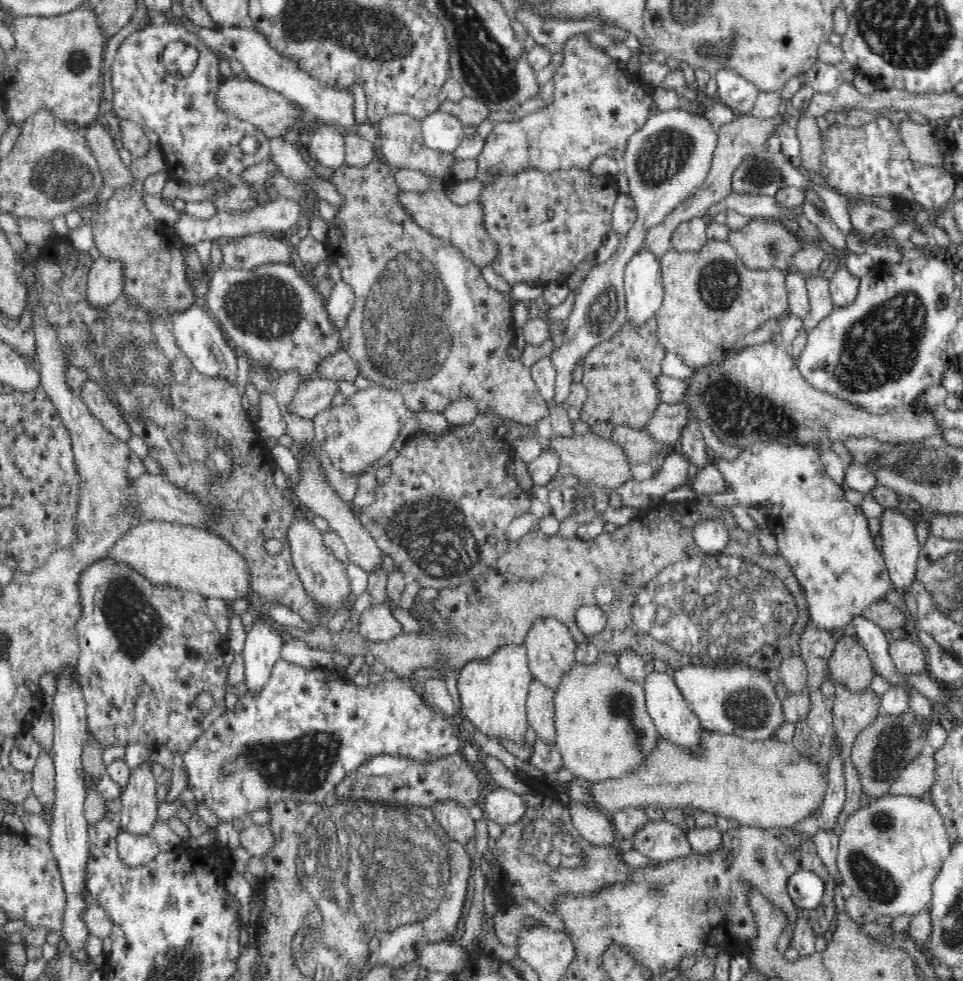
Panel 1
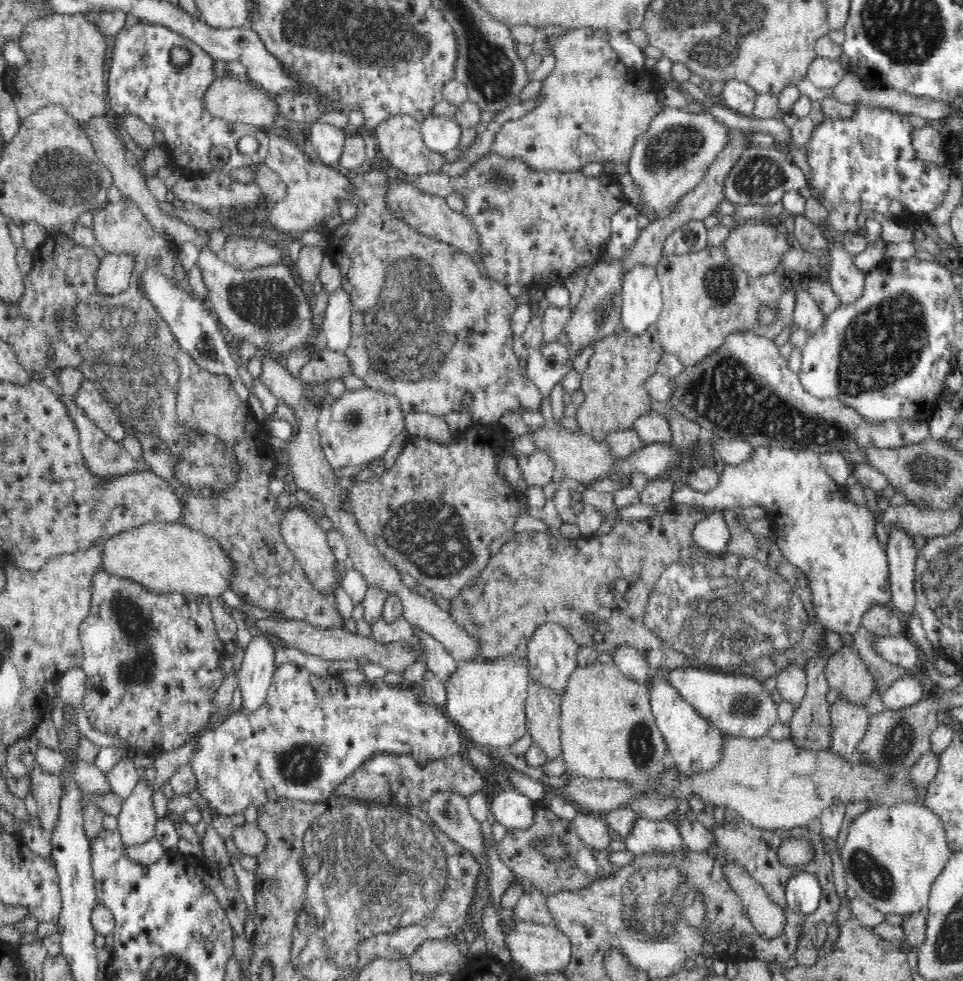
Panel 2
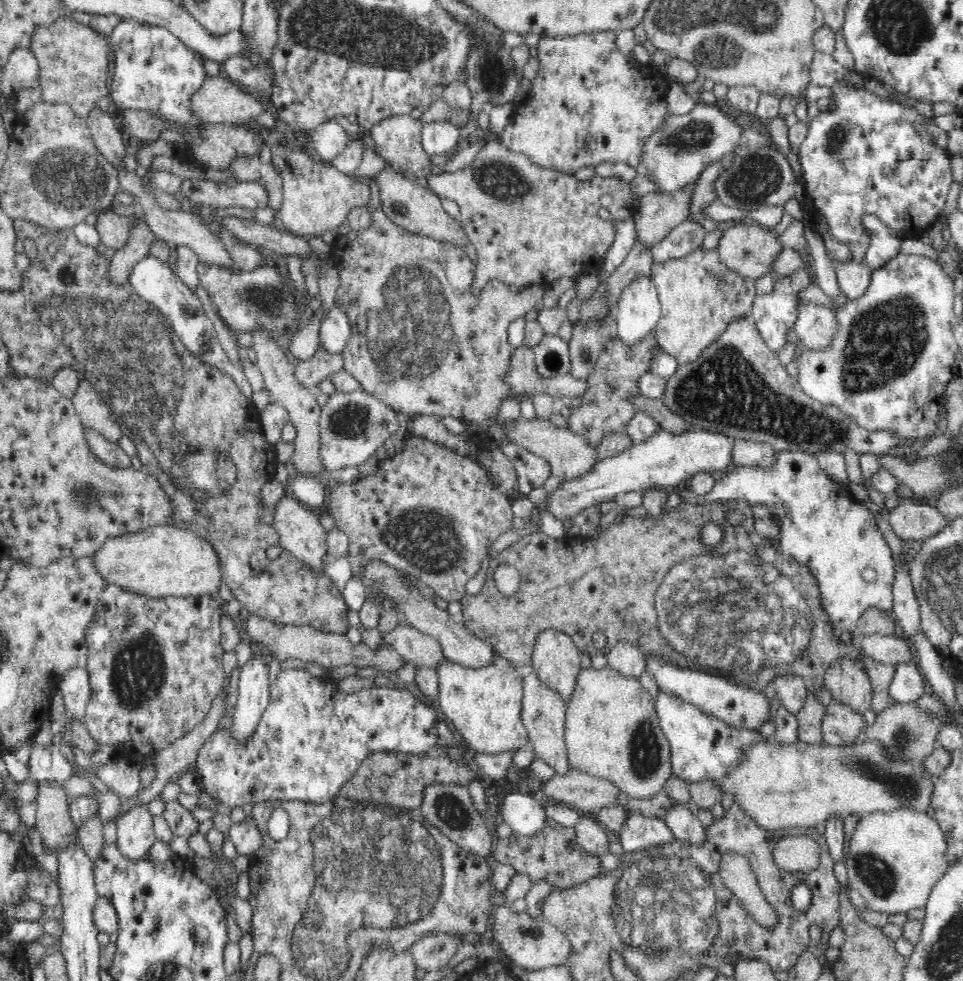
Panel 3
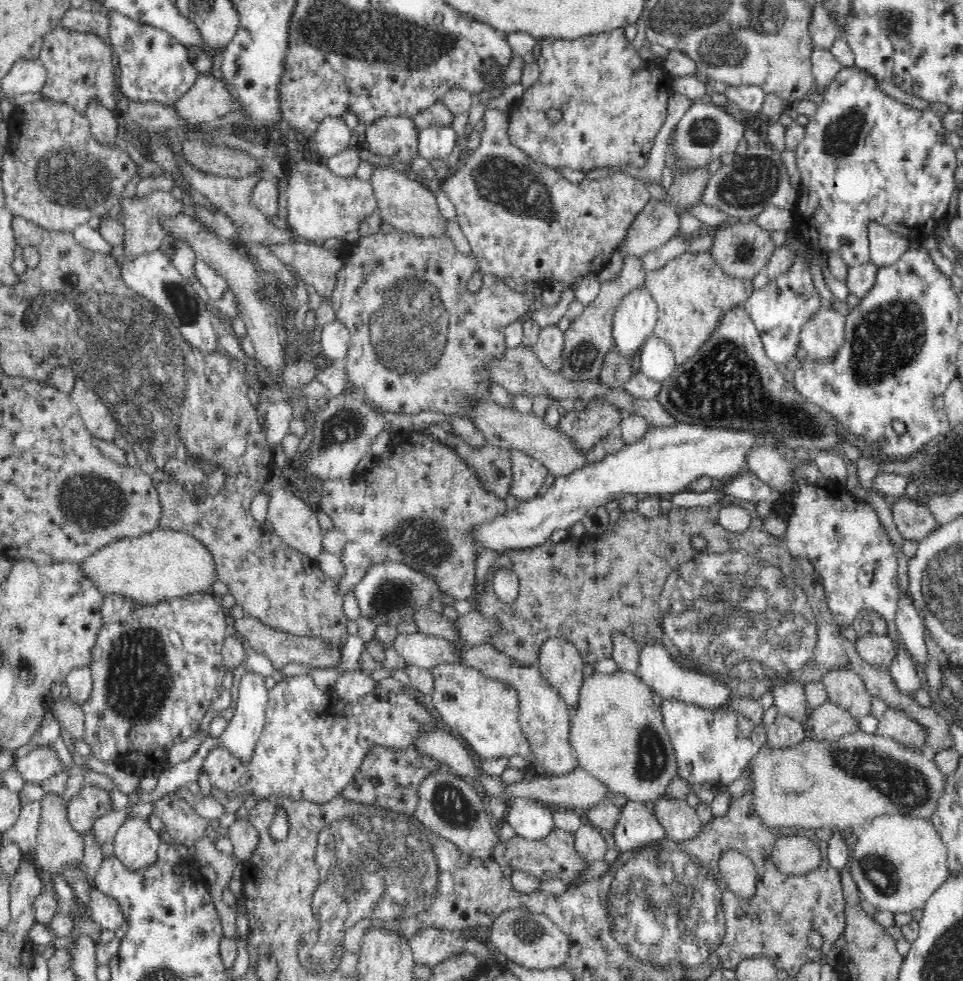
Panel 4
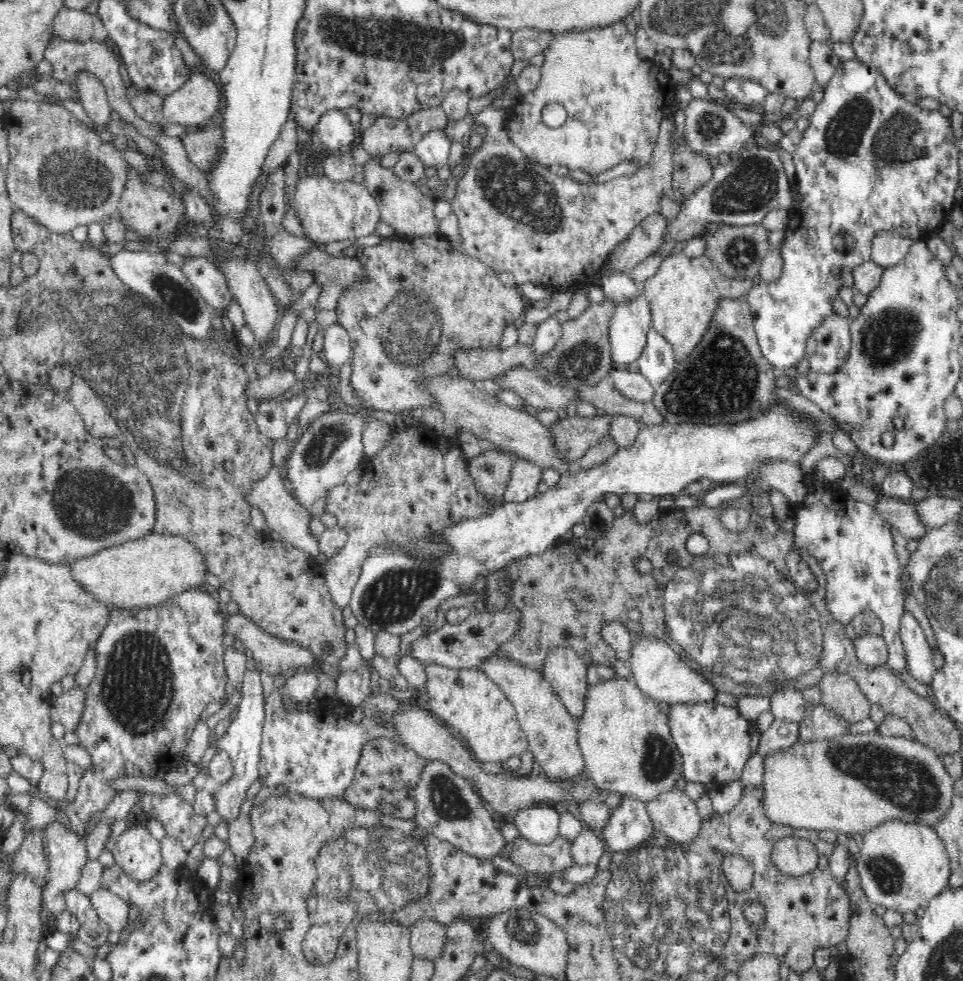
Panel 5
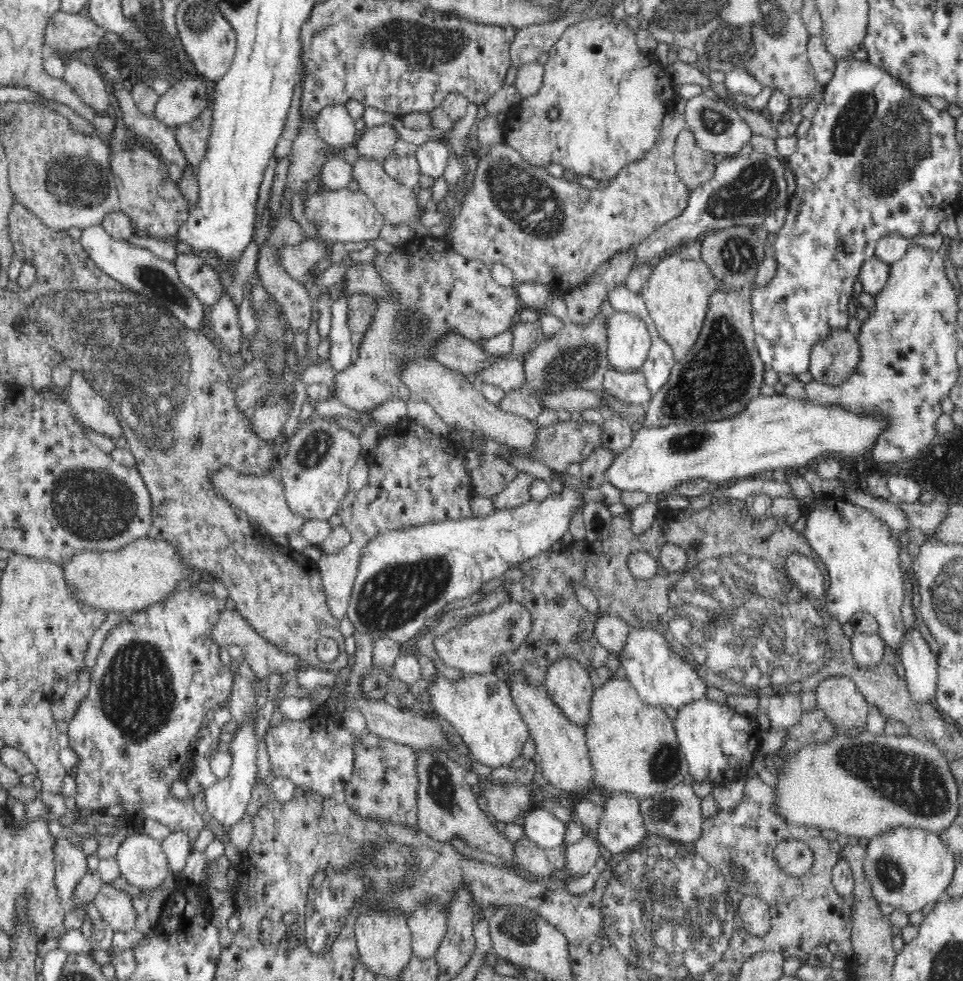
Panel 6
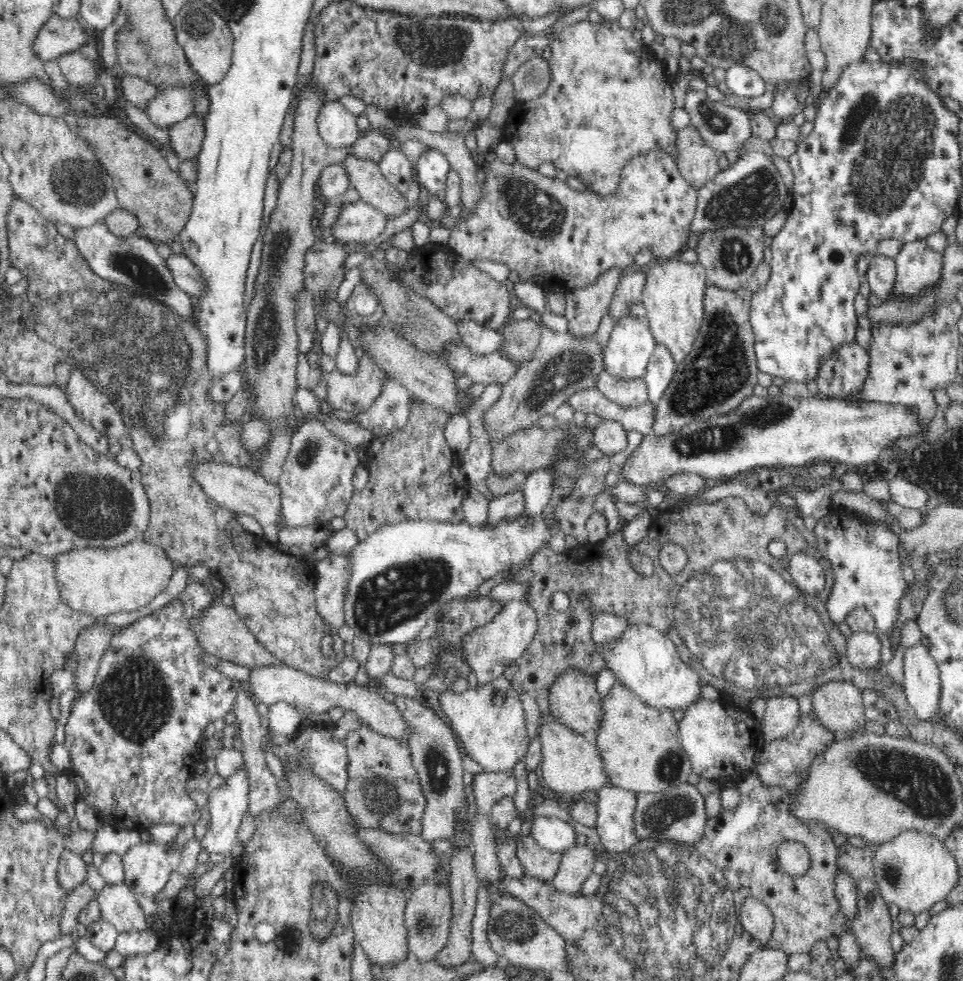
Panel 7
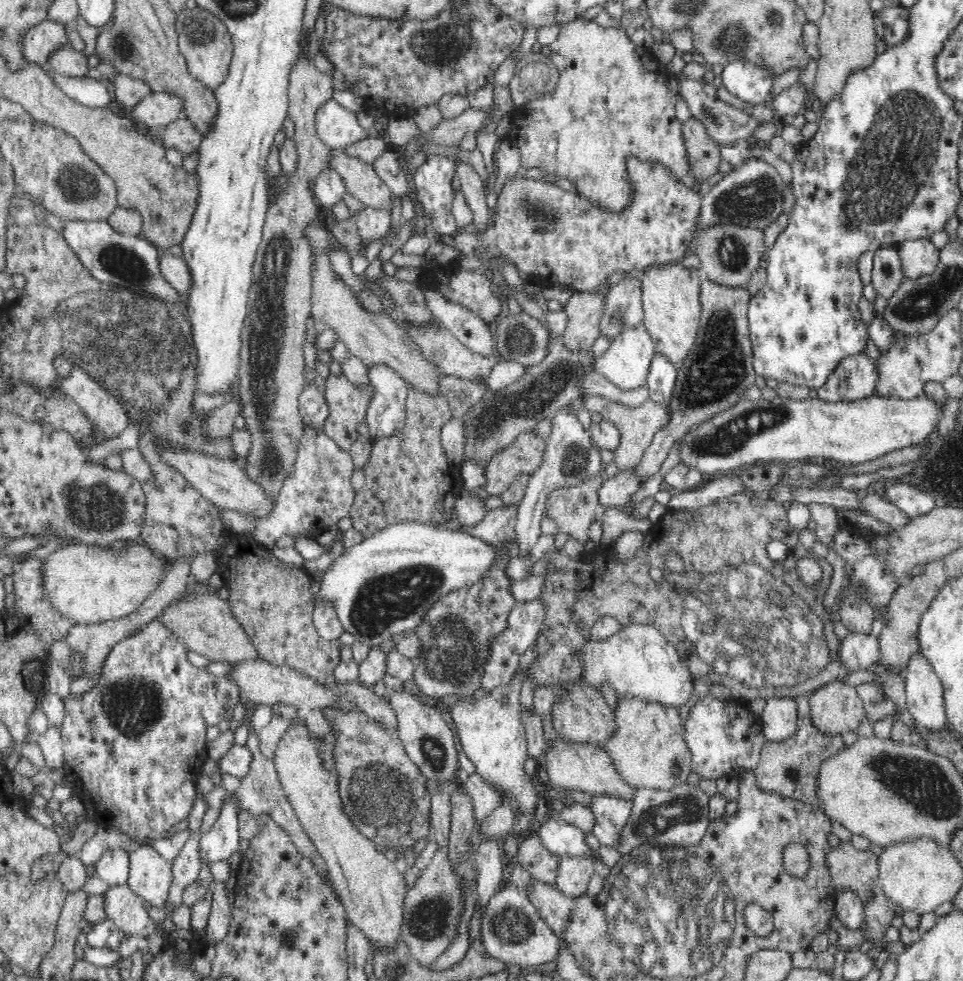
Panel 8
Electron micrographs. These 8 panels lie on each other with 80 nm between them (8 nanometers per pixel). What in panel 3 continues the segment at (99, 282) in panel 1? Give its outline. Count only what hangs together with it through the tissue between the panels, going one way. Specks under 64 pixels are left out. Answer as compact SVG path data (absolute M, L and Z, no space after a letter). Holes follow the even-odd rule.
M135 206L136 214L130 224L130 239L128 244L115 251L109 262L110 279L114 284L124 285L129 282L130 270L136 262L147 256L151 246L159 239L147 225L146 212Z

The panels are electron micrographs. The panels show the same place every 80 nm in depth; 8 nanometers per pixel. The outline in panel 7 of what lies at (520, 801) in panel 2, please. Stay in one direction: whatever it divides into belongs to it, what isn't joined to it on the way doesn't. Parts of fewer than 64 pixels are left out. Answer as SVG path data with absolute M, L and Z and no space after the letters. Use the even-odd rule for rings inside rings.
M536 817L532 822L531 836L545 851L564 854L576 845L576 830L574 827L556 817Z

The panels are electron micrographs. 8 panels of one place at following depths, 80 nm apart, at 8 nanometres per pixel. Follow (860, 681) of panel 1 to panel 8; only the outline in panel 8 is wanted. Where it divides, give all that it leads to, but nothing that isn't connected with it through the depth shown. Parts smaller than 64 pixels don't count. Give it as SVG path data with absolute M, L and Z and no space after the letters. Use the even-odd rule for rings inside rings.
M836 680L819 687L809 696L812 725L821 733L839 737L843 732L856 731L858 724L865 718L865 707L863 701L856 692L854 686L848 686L842 681Z

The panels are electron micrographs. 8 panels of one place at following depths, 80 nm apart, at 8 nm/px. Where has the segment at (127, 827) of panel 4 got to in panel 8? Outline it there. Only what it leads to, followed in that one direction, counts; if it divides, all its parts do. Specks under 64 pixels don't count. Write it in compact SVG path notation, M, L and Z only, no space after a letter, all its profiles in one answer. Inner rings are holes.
M137 846L129 852L129 877L127 884L154 907L156 912L164 912L169 906L167 896L173 881L172 861L164 859L152 846Z

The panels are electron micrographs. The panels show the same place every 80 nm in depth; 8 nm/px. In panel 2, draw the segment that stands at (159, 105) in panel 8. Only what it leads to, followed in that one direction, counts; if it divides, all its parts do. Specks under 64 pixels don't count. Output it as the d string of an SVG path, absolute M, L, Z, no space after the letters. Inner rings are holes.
M216 76L205 92L205 109L214 118L222 121L239 122L256 128L273 128L274 118L278 116L278 105L273 95L266 92L258 84L246 80L238 80L230 76Z

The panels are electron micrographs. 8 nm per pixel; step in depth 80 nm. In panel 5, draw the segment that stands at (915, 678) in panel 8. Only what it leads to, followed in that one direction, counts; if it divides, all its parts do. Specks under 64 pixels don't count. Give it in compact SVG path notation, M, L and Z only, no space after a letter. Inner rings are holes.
M904 611L903 616L900 631L906 654L907 671L930 693L932 682L934 682L933 676L937 672L932 648L916 618L908 611Z

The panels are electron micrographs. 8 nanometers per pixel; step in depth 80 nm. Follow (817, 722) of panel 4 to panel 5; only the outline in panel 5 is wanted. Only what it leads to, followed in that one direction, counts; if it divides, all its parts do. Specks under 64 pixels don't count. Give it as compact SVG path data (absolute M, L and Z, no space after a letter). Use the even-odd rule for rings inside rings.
M805 703L804 718L798 723L796 742L833 739L845 734L849 725L830 709L822 705L808 708L808 704Z

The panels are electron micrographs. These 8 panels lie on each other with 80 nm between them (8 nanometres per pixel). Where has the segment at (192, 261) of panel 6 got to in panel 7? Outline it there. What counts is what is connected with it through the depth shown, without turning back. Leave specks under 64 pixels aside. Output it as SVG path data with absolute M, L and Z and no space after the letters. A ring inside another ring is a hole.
M170 254L165 259L166 267L173 274L175 284L189 296L198 298L206 290L206 283L203 283L203 276L198 267L186 255Z

